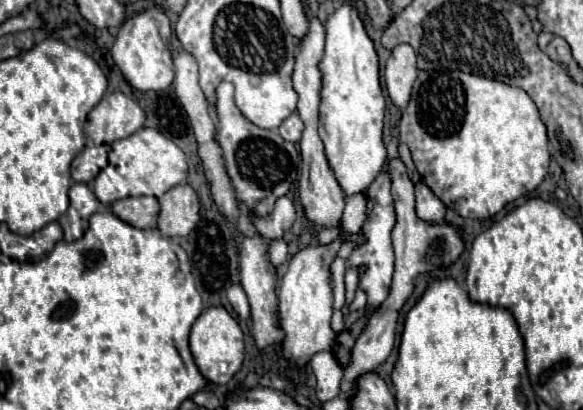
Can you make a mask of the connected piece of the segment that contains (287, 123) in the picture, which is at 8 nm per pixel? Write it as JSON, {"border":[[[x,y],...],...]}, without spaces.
{"border":[[[292,114],[288,116],[282,124],[280,124],[280,136],[288,142],[298,142],[300,136],[302,136],[302,130],[304,130],[304,122],[300,120],[298,114]]]}

